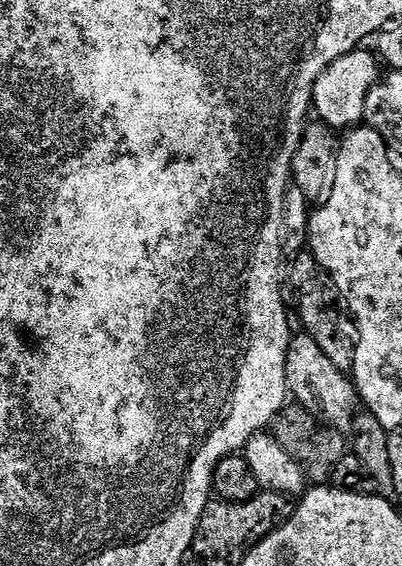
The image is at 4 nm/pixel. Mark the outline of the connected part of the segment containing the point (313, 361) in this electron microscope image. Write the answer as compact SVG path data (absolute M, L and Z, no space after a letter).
M294 333L289 339L287 384L292 401L302 406L308 413L316 415L341 432L348 431L352 427L355 411L358 409L356 406L359 406L357 387L345 372L335 368L335 364L331 364L331 359L307 333Z

